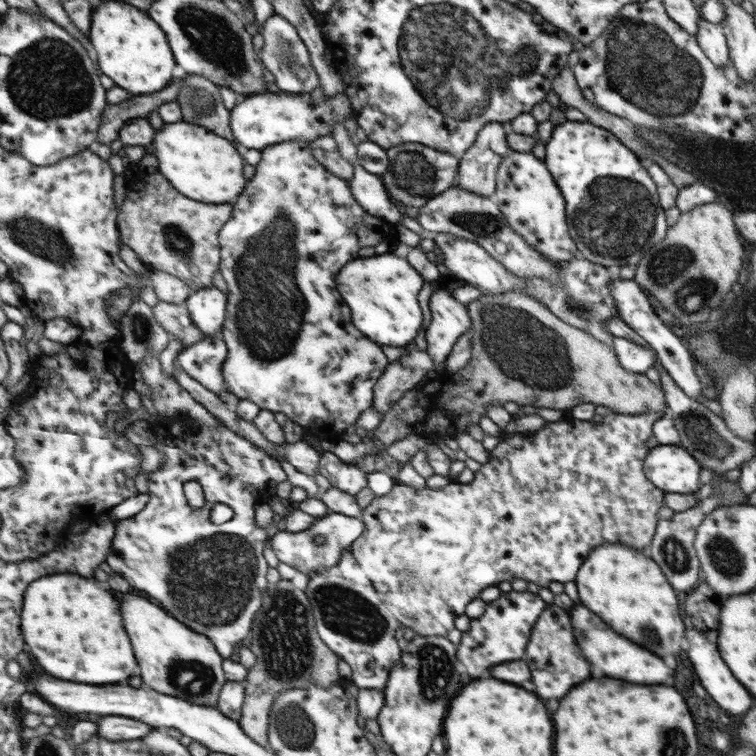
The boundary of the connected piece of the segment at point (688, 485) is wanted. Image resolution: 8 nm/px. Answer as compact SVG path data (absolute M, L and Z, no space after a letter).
M657 445L649 452L644 471L654 485L666 494L696 493L700 466L696 457L678 445Z

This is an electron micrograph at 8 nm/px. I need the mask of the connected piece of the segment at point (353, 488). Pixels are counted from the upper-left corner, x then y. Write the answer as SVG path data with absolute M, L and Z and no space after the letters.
M325 452L320 457L318 472L328 478L332 487L356 495L367 486L367 473L353 463L342 461L336 454Z

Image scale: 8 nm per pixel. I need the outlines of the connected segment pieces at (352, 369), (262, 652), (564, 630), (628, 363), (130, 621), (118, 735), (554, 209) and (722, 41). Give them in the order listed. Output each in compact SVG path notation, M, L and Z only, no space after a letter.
M289 140L280 144L273 144L261 151L260 162L255 166L255 175L248 180L248 184L232 202L233 214L226 223L226 228L222 227L222 276L228 288L226 322L222 326L221 338L228 346L228 358L225 360L225 380L229 392L239 399L251 400L261 409L270 412L283 412L290 420L300 426L322 426L322 424L332 424L336 428L346 428L356 422L361 412L369 409L375 399L375 389L378 380L381 378L384 368L386 368L386 356L382 354L382 348L374 341L366 337L357 326L352 323L350 308L342 299L338 292L336 277L340 268L348 264L350 260L360 258L358 250L366 246L376 246L383 239L394 236L394 227L384 219L366 216L362 206L352 198L350 184L342 182L340 177L331 173L329 169L318 161L310 152L310 142L301 140Z
M281 579L278 584L270 586L268 592L270 596L266 596L266 604L262 604L262 612L258 612L258 624L254 624L254 632L251 632L251 644L249 645L250 650L256 657L256 664L249 668L247 674L247 680L245 683L245 697L241 708L241 717L238 720L242 730L250 737L255 740L260 746L270 749L269 746L269 720L272 718L272 706L276 702L277 697L281 695L281 692L290 690L291 688L308 688L311 684L324 685L325 688L330 688L334 683L343 681L342 677L338 673L338 661L340 657L321 639L320 633L317 631L317 621L313 615L313 605L309 600L308 594L298 588L294 587L294 584L290 580Z
M555 603L548 604L544 614L537 620L532 630L532 638L526 647L524 661L528 662L532 670L536 694L546 700L562 698L574 684L580 684L590 676L590 662L584 658L578 646L570 609L562 609Z
M616 337L612 347L615 349L622 366L632 373L646 373L657 363L656 352L637 342Z
M122 596L122 610L126 616L126 632L130 632L130 640L134 640L134 652L138 652L138 666L144 686L192 704L218 706L222 687L228 680L222 670L224 657L217 651L213 641L140 596Z
M110 716L110 718L102 720L98 736L100 736L102 742L116 743L136 738L146 738L153 729L149 724L133 718Z
M514 151L505 158L504 162L501 163L500 170L497 171L497 190L489 197L499 206L500 212L506 217L508 224L541 256L554 262L565 262L573 260L579 255L576 243L569 233L566 205L561 190L554 182L548 165L544 160L533 155L532 151Z
M699 17L699 32L697 32L695 37L704 54L714 64L727 66L731 62L727 38L720 24L714 24Z

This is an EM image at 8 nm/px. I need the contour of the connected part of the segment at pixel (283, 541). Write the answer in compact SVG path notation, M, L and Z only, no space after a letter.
M330 512L317 519L302 532L291 533L284 528L272 537L271 544L280 562L293 566L310 577L321 566L336 566L345 550L363 533L365 524L361 519Z

